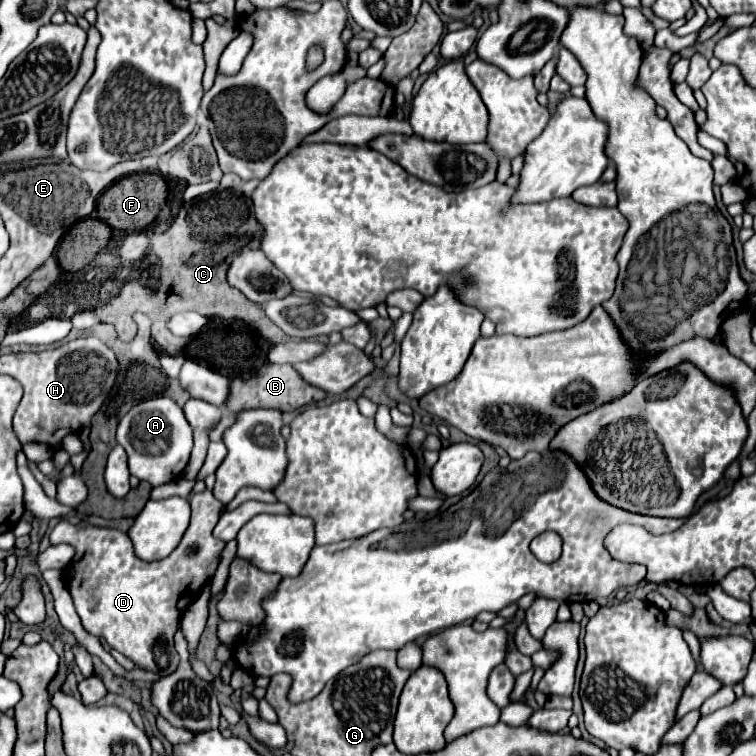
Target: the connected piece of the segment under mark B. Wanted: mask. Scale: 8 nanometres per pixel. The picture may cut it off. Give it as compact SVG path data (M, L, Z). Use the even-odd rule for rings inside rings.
M265 363L261 367L261 371L243 381L239 377L233 377L229 379L231 381L231 387L229 387L229 397L225 401L225 409L230 411L230 416L224 416L217 424L217 426L209 433L209 439L211 442L217 442L222 440L223 433L227 427L230 427L235 421L235 415L243 409L253 409L253 407L271 407L271 409L279 409L279 411L295 411L303 405L309 405L309 403L317 403L321 399L325 399L325 393L313 385L307 385L303 381L303 377L299 377L299 373L295 373L295 369L291 365L273 365L273 363Z

